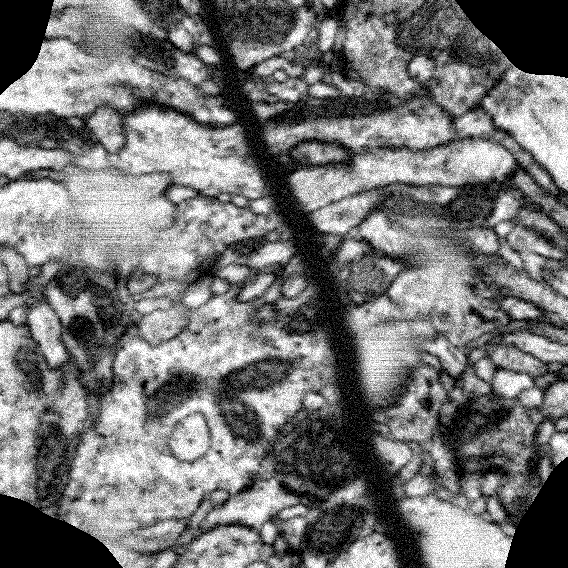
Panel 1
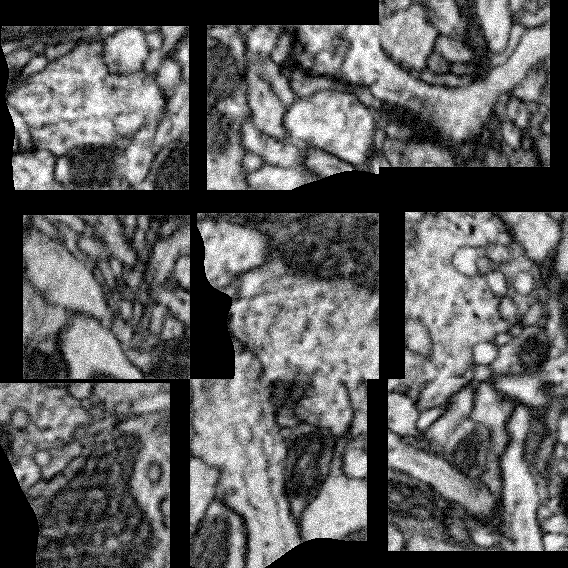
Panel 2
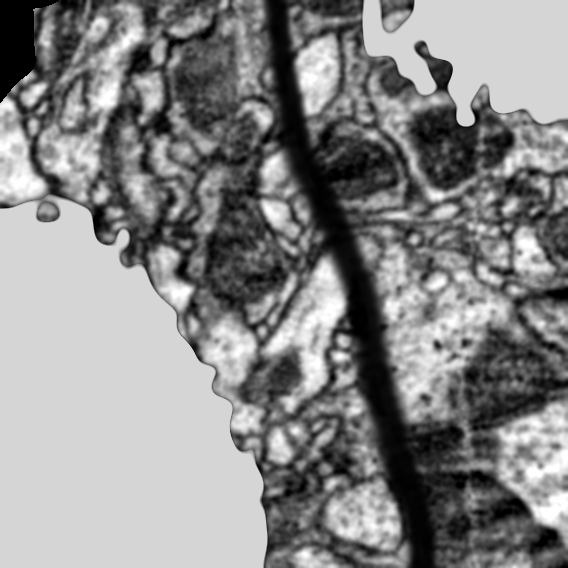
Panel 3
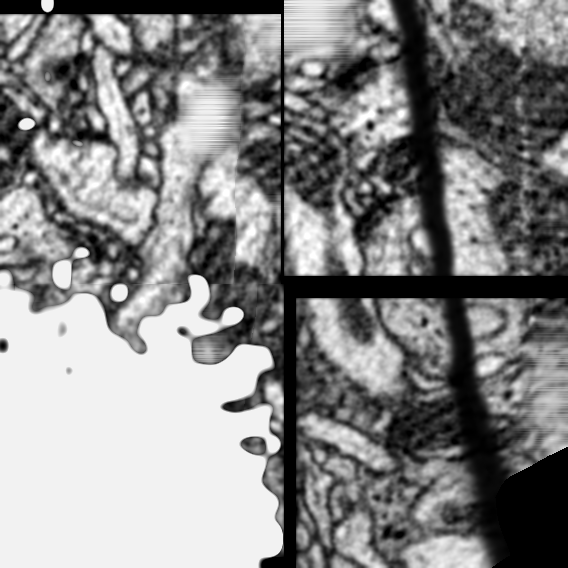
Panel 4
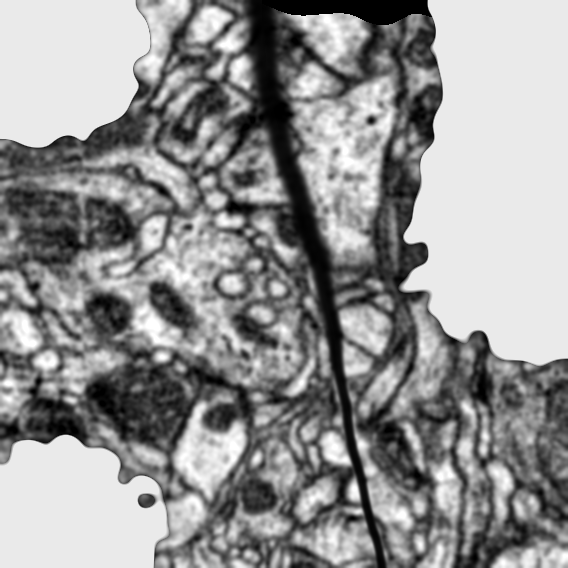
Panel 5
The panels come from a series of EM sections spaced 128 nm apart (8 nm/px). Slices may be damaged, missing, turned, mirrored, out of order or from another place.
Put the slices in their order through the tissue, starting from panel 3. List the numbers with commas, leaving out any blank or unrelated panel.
3, 4, 2, 5, 1

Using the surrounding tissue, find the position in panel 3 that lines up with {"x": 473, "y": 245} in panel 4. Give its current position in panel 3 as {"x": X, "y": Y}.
{"x": 420, "y": 362}

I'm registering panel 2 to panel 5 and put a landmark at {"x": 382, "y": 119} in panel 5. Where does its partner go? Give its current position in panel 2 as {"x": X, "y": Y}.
{"x": 267, "y": 430}

